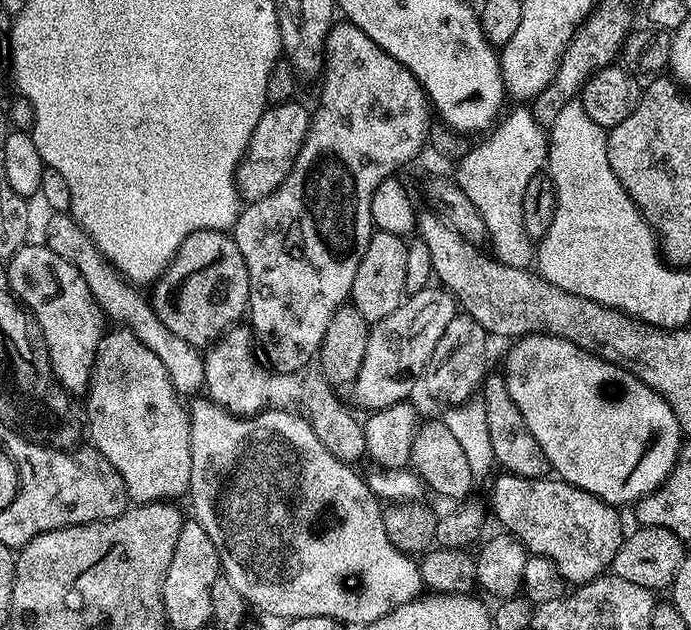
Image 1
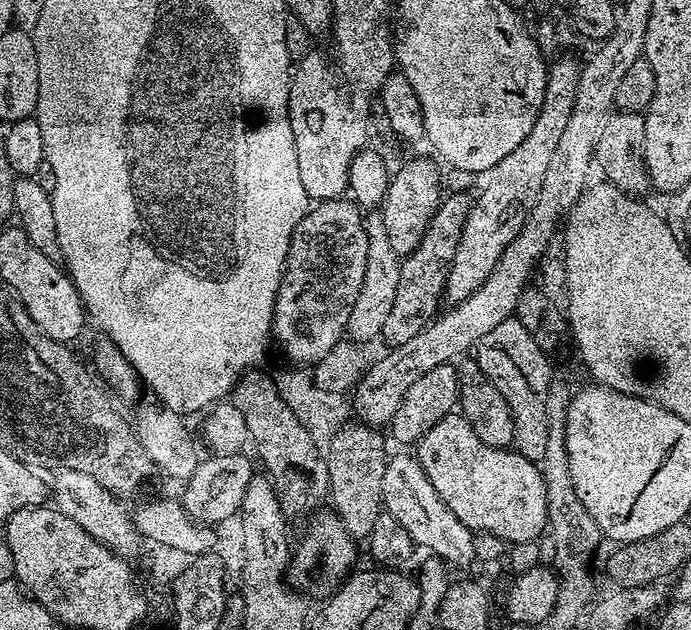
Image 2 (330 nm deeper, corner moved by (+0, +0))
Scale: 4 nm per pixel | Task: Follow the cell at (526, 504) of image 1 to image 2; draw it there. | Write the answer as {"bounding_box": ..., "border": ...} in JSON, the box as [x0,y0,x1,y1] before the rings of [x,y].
{"bounding_box":[414,414,548,545],"border":[[[453,414],[442,418],[422,439],[416,441],[414,455],[426,478],[430,478],[430,486],[438,490],[438,498],[442,498],[442,502],[450,506],[454,518],[472,529],[473,533],[488,532],[509,545],[527,540],[539,541],[545,535],[548,526],[546,482],[543,481],[541,469],[514,450],[486,446],[486,442],[470,430],[470,422],[466,422],[464,416]]]}

